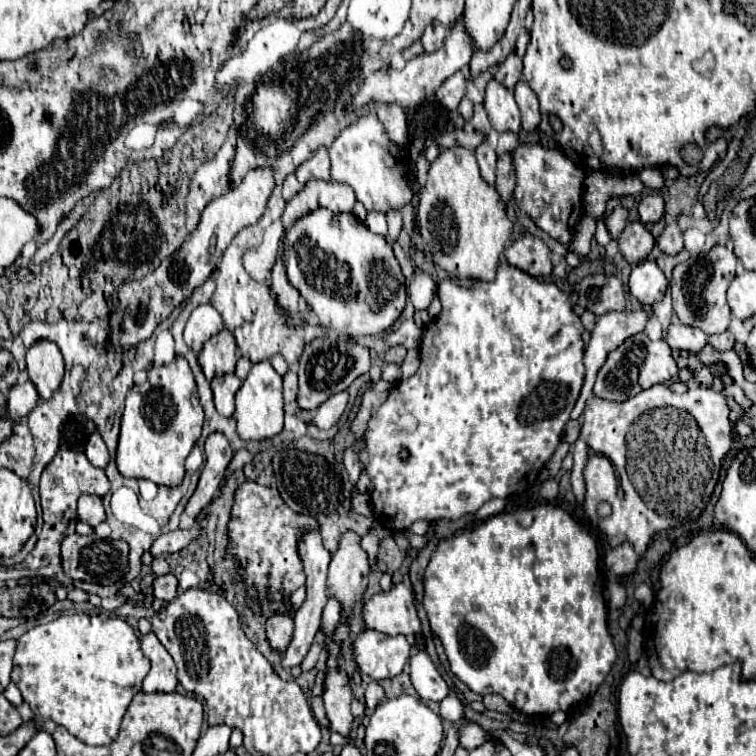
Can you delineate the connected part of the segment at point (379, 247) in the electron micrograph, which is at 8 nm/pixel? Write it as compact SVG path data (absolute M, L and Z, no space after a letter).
M319 208L289 228L283 246L289 282L319 316L323 328L347 336L369 336L385 332L401 316L405 280L393 250L383 236L371 234L353 214L333 214L327 208Z

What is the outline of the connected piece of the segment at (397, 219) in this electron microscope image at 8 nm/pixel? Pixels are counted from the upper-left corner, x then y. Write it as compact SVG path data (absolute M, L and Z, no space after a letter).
M387 210L385 212L385 218L387 218L387 224L389 224L389 240L397 240L399 236L399 230L403 226L403 220L401 220L401 212L397 210Z

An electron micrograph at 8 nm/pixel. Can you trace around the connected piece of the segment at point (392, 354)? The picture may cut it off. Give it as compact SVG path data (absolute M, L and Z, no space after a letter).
M393 346L393 348L389 348L387 354L385 354L385 362L401 364L401 362L405 360L405 354L407 354L407 350L405 350L403 346Z

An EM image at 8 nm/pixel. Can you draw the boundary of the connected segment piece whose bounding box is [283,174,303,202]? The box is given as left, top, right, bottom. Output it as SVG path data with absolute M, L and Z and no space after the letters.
M289 174L287 180L285 180L285 184L283 184L283 198L285 198L285 202L289 202L293 198L293 194L297 194L301 188L303 186L297 182L295 174Z

